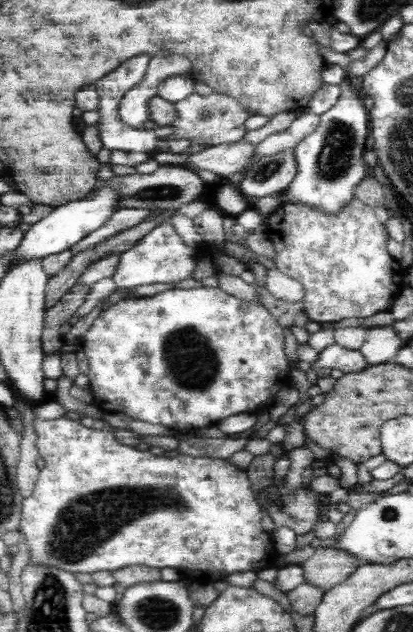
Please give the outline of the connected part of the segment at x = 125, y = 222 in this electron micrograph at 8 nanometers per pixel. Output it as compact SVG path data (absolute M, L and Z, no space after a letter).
M118 209L109 214L109 217L99 226L99 229L93 231L81 239L77 245L73 245L73 252L77 253L83 248L91 247L102 239L111 237L124 229L133 227L139 220L142 220L150 211L141 211L140 209Z

